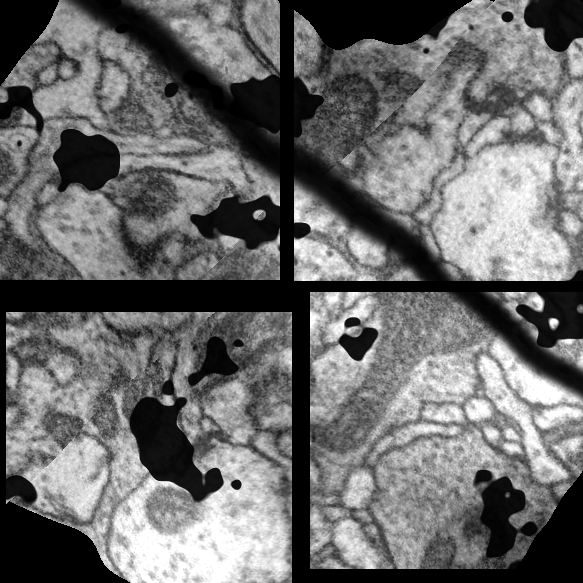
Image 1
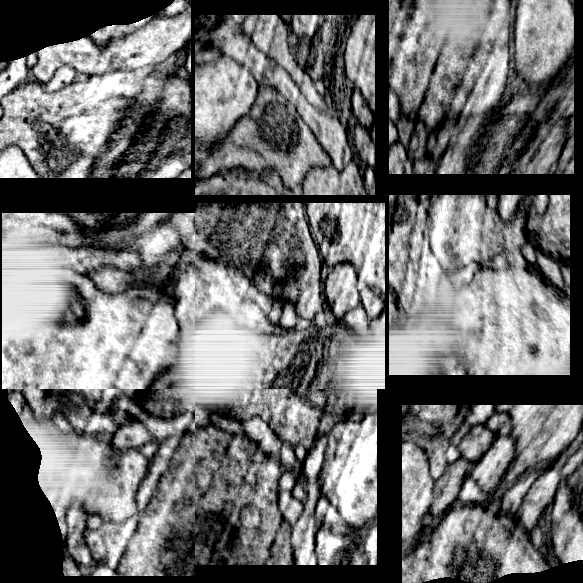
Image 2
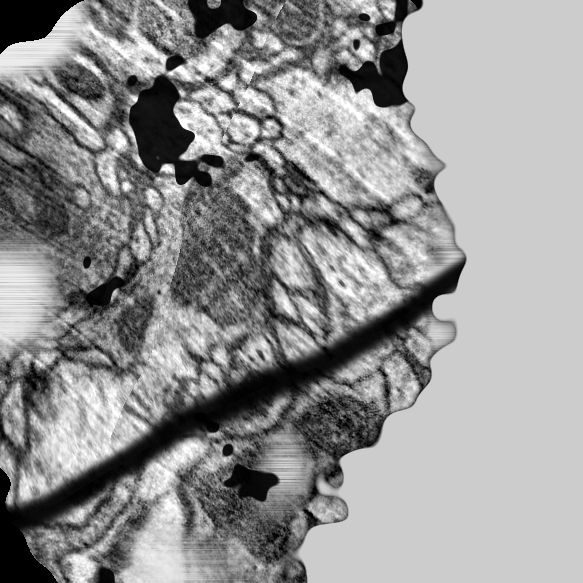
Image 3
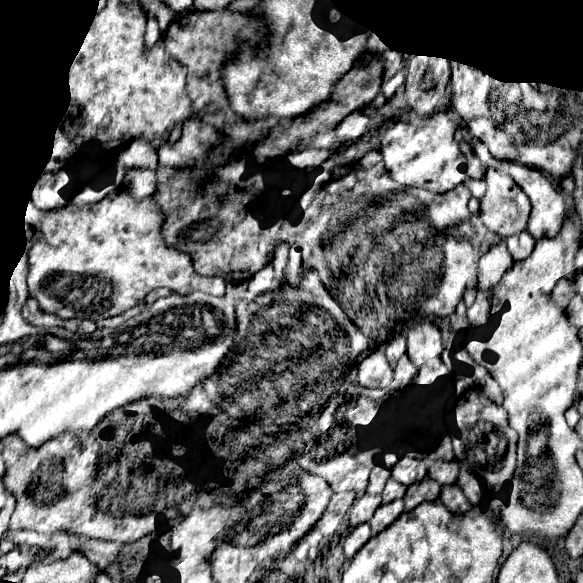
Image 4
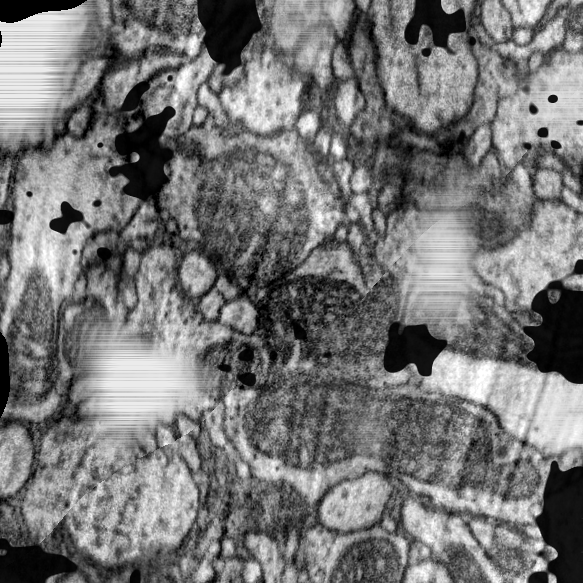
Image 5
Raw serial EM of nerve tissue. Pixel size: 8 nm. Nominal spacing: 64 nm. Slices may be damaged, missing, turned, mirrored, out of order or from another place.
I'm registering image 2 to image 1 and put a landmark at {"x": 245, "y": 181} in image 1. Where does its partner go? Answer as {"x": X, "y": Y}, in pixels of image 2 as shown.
{"x": 339, "y": 178}

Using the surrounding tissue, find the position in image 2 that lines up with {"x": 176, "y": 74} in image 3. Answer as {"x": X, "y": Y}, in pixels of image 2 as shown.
{"x": 434, "y": 538}

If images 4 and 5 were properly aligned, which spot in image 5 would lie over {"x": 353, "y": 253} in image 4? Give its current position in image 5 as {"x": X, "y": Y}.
{"x": 282, "y": 232}

